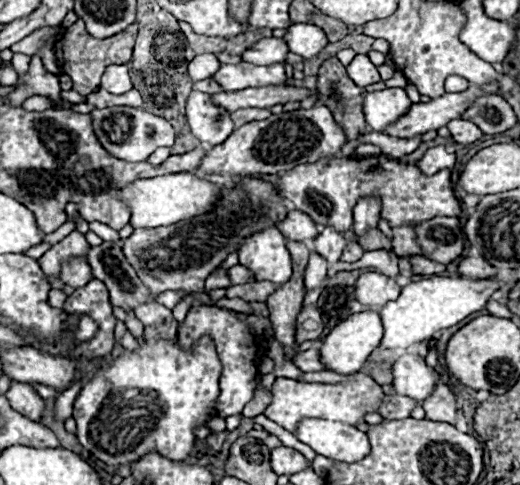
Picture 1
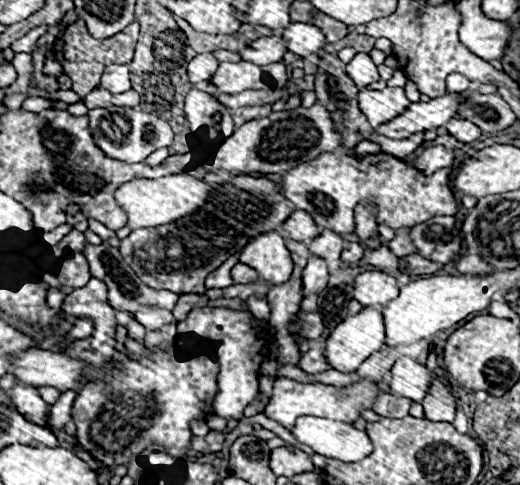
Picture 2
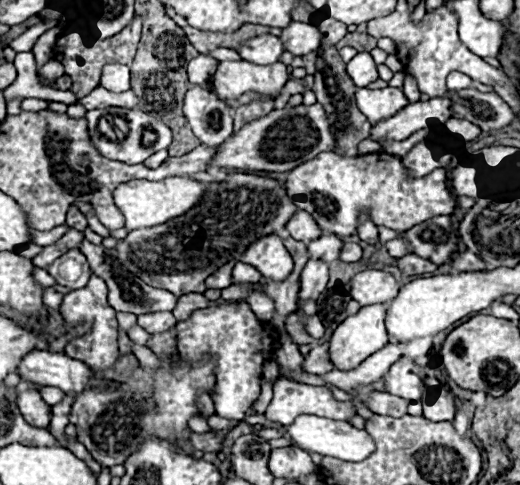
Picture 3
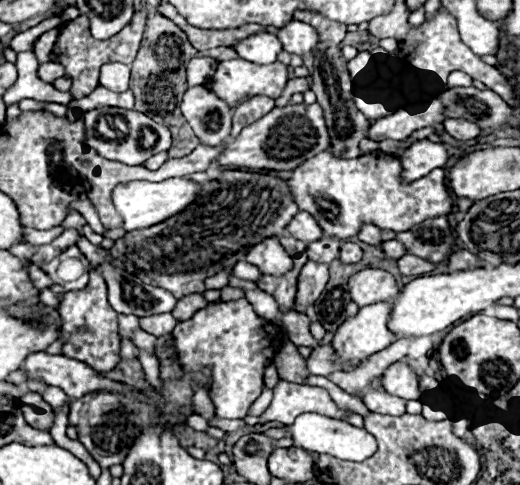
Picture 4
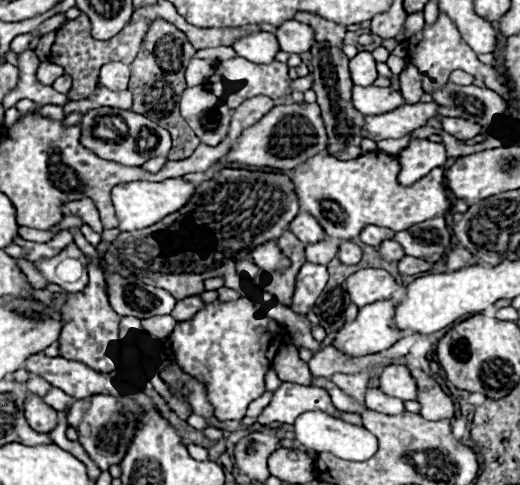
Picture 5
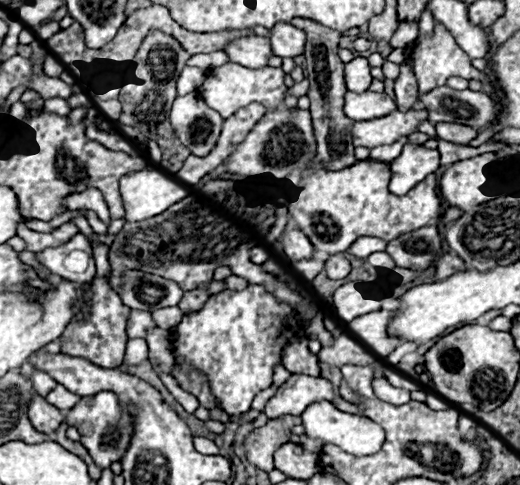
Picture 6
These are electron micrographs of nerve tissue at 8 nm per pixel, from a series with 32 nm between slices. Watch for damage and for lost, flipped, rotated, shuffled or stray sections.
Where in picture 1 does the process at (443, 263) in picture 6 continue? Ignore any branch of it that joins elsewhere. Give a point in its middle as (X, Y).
(473, 267)

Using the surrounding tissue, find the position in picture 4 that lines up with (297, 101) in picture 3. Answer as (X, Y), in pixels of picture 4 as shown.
(297, 101)

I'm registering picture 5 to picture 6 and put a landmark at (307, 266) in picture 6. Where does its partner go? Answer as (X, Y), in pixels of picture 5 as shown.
(320, 251)

